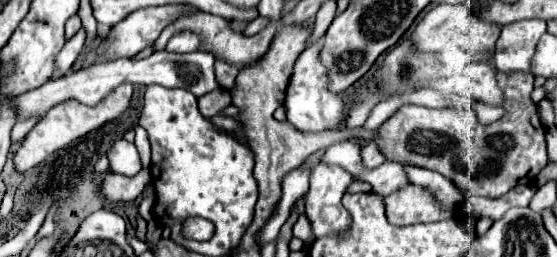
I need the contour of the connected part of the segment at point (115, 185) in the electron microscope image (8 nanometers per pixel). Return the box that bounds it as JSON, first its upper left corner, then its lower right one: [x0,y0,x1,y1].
[103,168,151,202]

